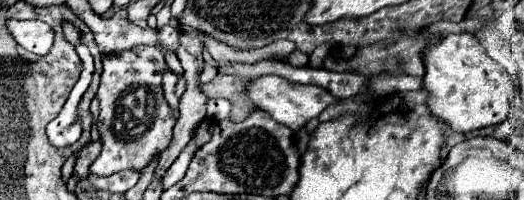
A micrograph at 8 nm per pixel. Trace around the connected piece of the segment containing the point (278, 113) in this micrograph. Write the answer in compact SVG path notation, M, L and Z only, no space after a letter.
M261 75L257 79L251 79L251 87L247 87L247 99L251 99L251 103L257 103L259 109L267 111L275 121L287 125L293 131L301 129L311 117L317 117L327 105L337 101L327 89L319 85L293 83L279 75Z

